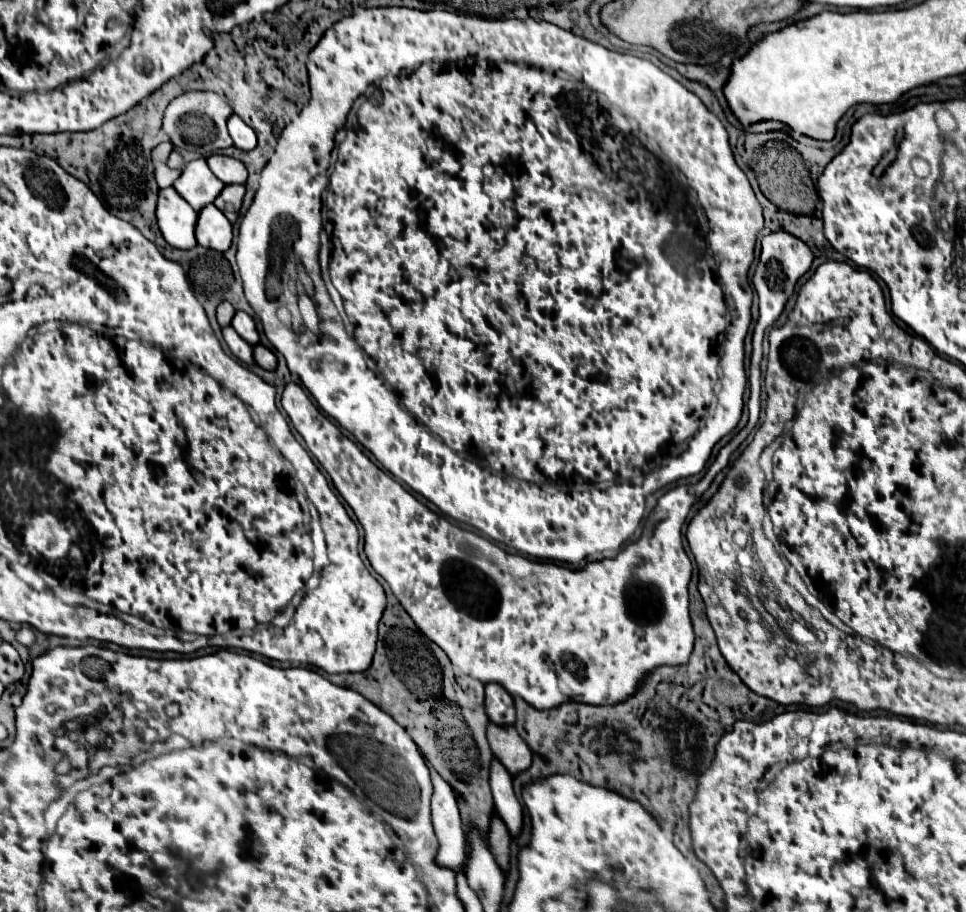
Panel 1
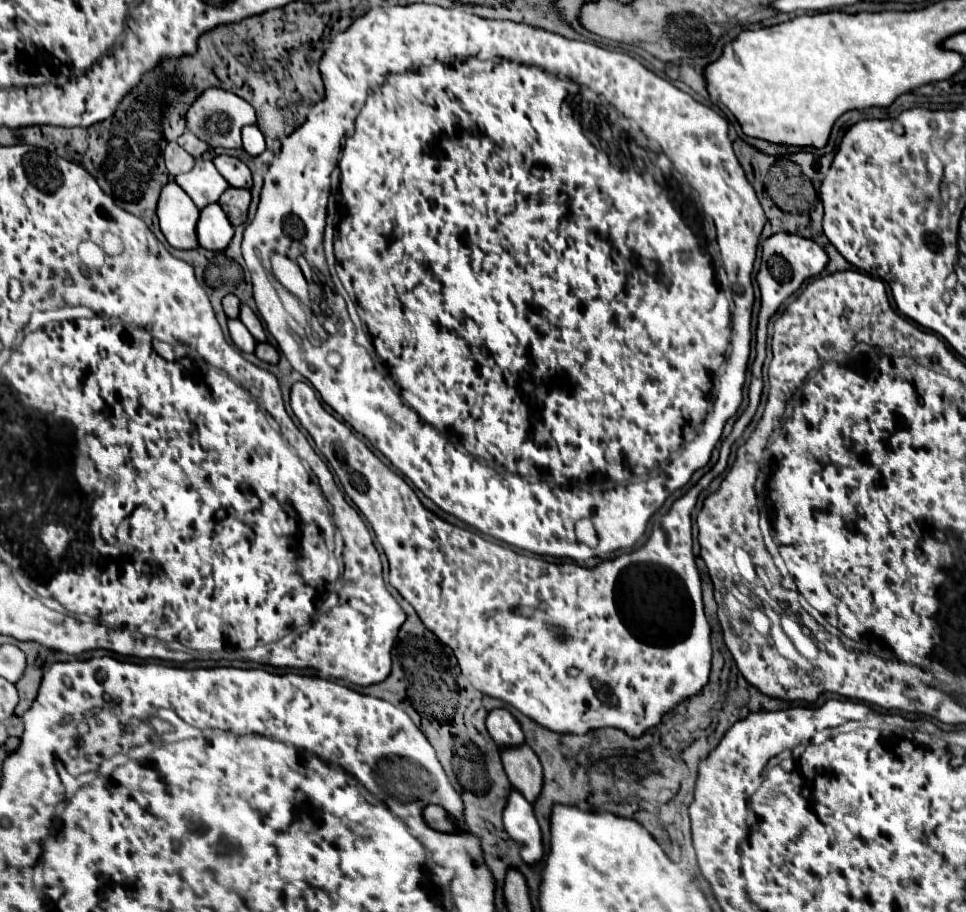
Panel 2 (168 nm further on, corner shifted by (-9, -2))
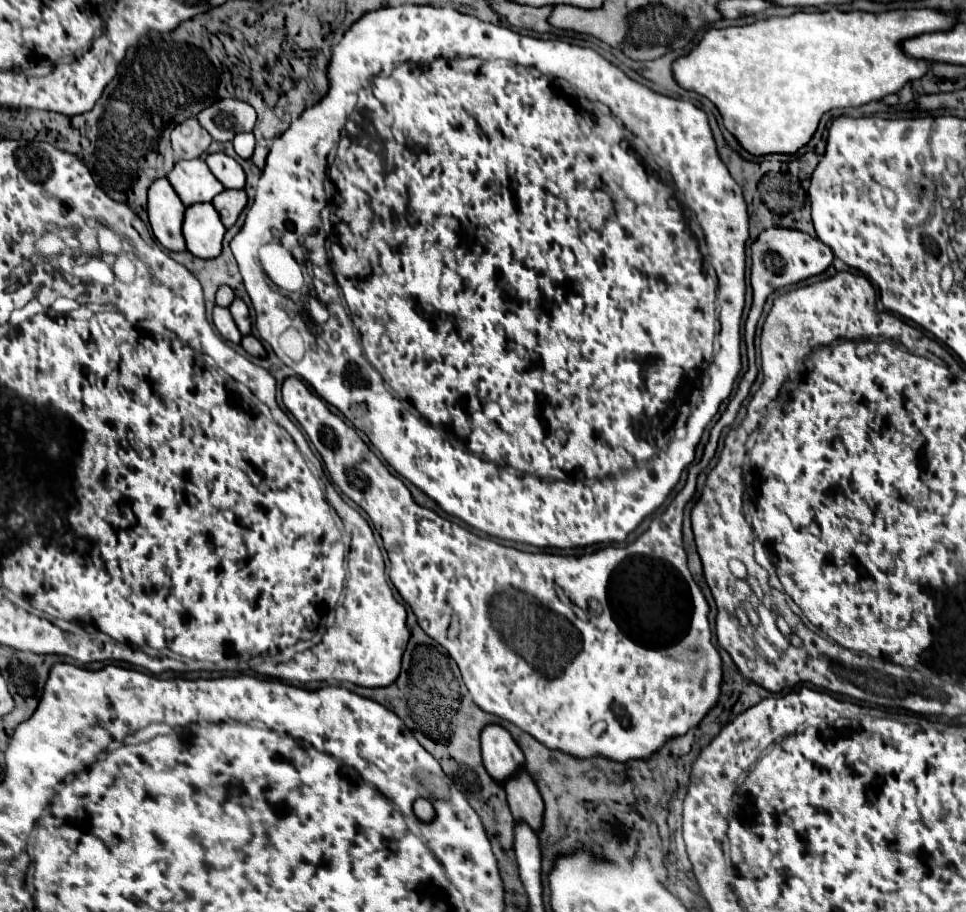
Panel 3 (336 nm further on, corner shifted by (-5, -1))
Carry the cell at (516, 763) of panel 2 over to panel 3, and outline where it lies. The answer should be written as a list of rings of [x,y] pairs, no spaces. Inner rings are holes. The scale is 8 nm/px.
[[[525,769],[505,783],[505,793],[513,819],[517,823],[527,823],[533,831],[539,831],[543,827],[543,799]]]

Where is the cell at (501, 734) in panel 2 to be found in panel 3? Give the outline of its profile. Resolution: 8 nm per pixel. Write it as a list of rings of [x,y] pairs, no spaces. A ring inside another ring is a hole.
[[[487,725],[481,733],[483,765],[493,781],[503,785],[523,767],[523,753],[509,731],[499,725]]]

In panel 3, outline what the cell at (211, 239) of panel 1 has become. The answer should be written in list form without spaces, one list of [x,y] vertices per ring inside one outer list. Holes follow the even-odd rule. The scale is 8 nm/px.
[[[211,203],[191,205],[185,209],[183,219],[183,237],[187,251],[201,259],[215,259],[221,253],[221,241],[225,227],[219,221],[219,213]]]

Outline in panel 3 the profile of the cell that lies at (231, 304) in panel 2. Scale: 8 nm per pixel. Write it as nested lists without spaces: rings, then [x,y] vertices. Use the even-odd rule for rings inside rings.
[[[223,285],[223,287],[217,289],[217,295],[215,295],[217,305],[221,305],[221,307],[229,307],[233,299],[235,299],[235,295],[233,295],[233,289],[231,289],[231,287]]]

